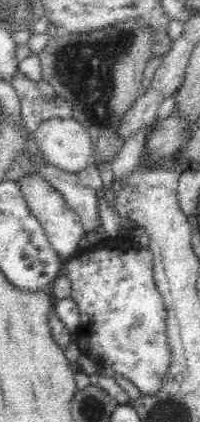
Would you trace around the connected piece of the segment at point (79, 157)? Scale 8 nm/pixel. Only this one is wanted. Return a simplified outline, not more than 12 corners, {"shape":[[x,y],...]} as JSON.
{"shape":[[73,116],[33,135],[44,160],[77,173],[95,164],[91,136]]}

